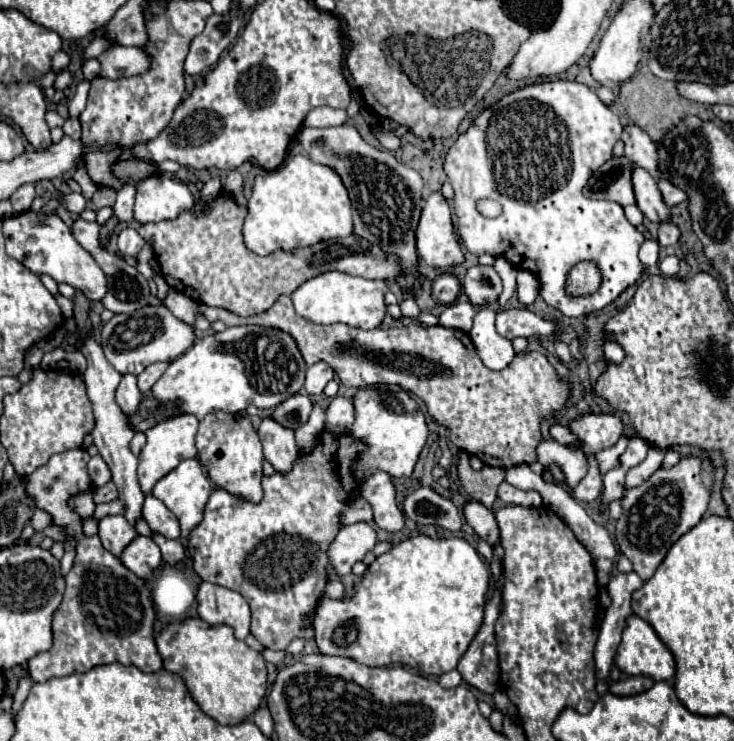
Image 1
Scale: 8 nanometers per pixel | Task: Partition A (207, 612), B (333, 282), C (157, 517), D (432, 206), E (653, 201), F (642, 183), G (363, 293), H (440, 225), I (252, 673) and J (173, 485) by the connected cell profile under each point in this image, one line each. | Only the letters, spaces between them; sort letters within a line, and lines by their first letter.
A
B G
C
D H
E F
I
J

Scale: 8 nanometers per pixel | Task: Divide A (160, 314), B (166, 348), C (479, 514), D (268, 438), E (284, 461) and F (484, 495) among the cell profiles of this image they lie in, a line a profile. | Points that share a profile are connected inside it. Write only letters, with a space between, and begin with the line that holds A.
A B
C
D E
F

